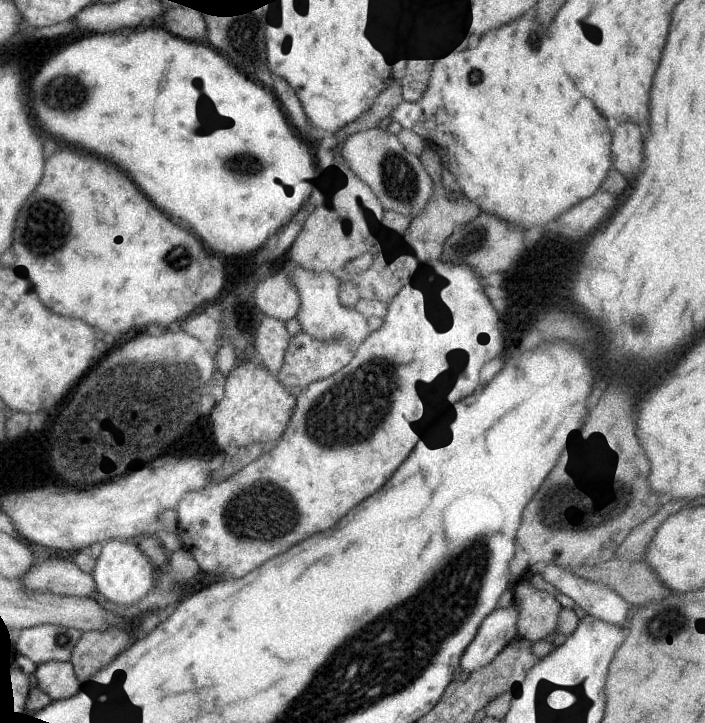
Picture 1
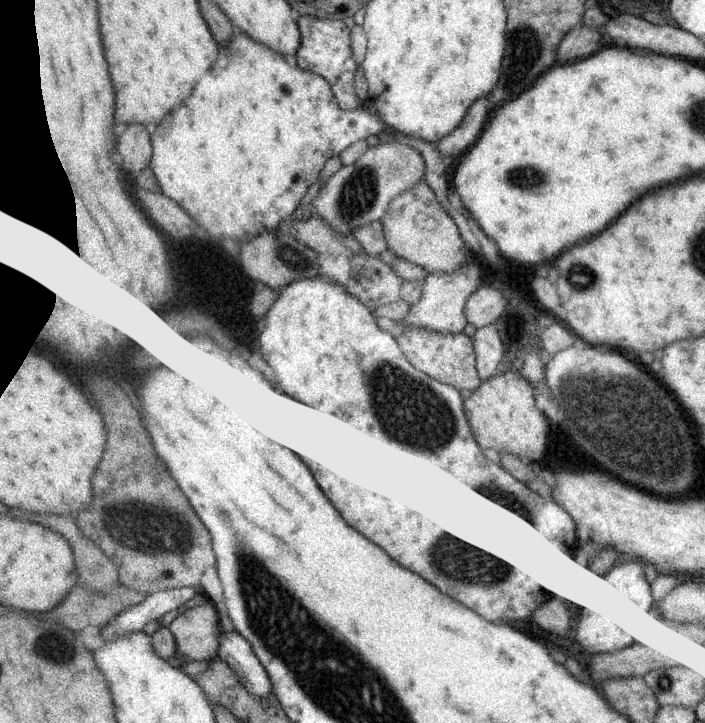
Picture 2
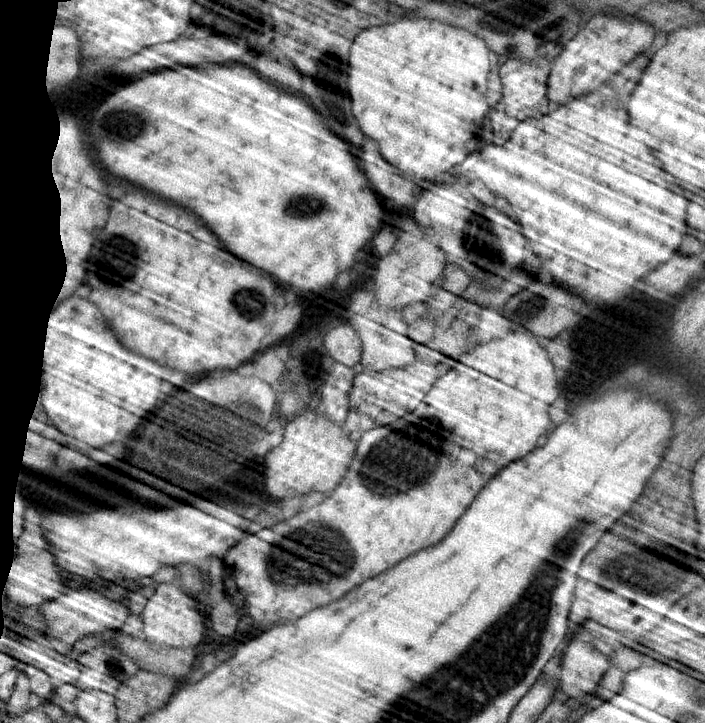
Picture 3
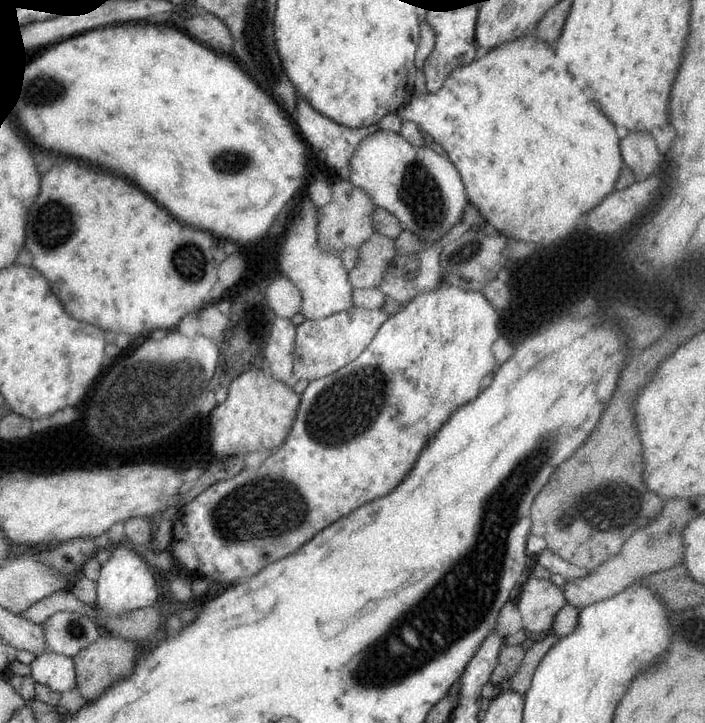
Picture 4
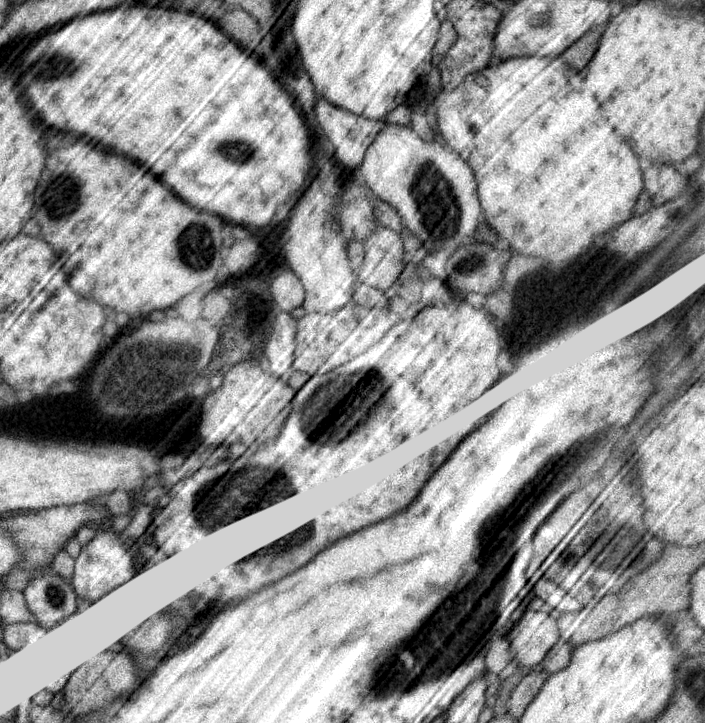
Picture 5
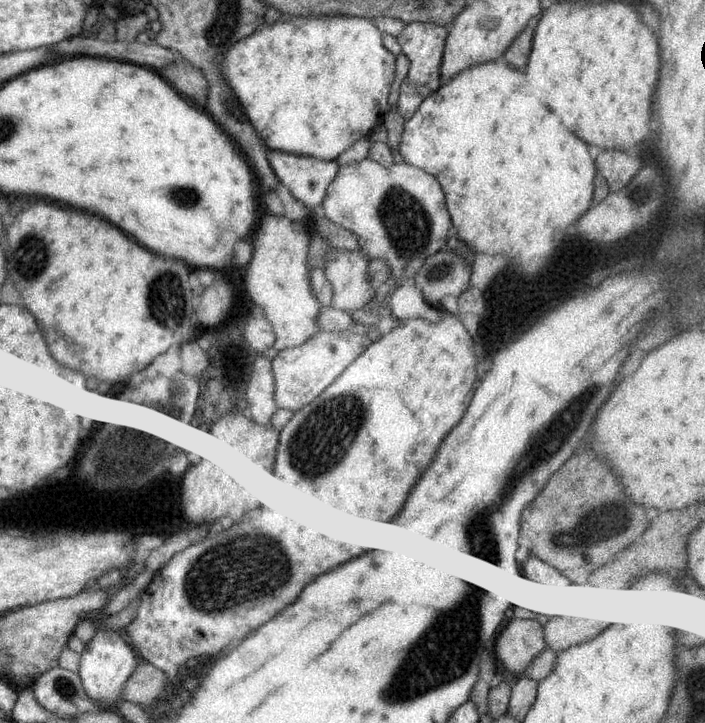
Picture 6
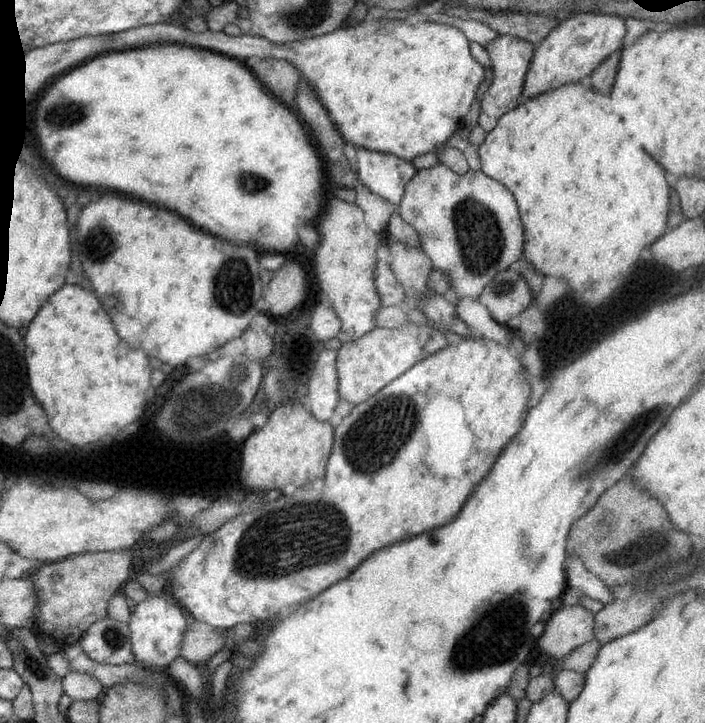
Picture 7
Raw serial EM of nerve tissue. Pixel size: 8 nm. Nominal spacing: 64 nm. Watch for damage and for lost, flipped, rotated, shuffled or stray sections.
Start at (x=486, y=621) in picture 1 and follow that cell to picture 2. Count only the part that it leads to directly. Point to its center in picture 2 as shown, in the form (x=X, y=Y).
(x=234, y=650)

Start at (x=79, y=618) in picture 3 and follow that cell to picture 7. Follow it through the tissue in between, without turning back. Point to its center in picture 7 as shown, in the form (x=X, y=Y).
(x=12, y=601)

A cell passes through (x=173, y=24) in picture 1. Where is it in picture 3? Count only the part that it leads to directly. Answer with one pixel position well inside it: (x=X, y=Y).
(x=277, y=68)

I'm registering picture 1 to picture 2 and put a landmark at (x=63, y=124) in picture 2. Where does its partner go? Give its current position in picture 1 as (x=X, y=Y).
(x=704, y=133)

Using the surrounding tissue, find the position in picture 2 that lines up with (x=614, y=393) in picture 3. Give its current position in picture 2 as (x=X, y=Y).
(x=204, y=333)

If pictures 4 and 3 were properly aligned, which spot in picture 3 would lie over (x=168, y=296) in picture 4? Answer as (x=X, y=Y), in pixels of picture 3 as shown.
(x=229, y=338)

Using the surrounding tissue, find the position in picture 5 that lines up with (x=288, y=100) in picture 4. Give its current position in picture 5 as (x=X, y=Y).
(x=304, y=91)

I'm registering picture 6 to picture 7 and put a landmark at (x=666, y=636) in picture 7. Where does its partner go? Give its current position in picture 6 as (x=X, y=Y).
(x=616, y=644)

